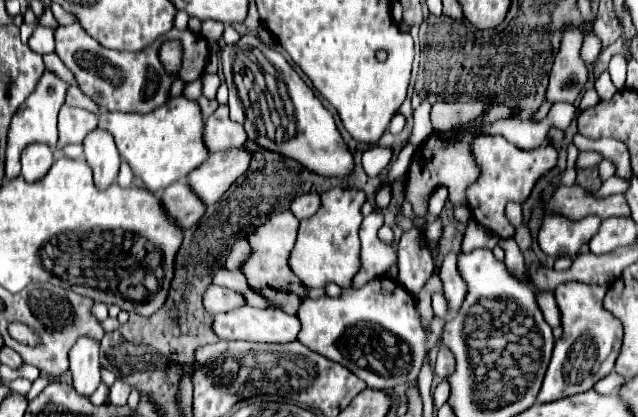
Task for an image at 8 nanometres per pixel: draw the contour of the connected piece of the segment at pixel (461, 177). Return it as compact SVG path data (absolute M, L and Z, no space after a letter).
M431 136L429 140L425 140L425 144L417 150L409 172L407 172L407 200L413 204L413 210L417 216L425 216L427 212L427 200L429 194L437 188L437 186L447 186L449 188L449 200L453 204L461 204L465 202L465 188L475 182L475 178L479 176L479 168L473 162L473 156L469 152L469 142L473 138L471 136L461 136L457 142L445 142L437 136Z

